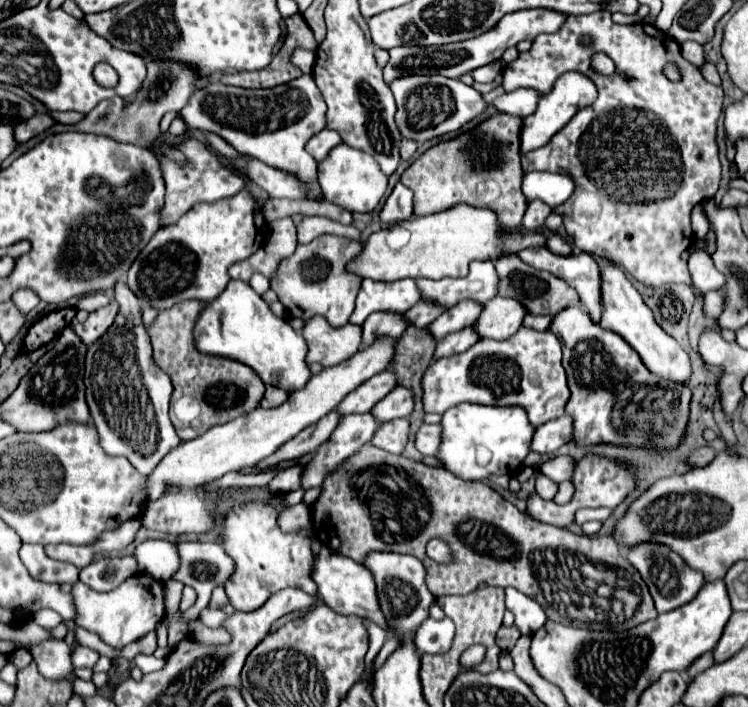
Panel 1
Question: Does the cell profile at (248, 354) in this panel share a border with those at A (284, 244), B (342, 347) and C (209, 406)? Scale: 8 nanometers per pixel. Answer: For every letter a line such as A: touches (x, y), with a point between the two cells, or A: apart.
A: touches (240, 280)
B: touches (307, 346)
C: touches (220, 356)

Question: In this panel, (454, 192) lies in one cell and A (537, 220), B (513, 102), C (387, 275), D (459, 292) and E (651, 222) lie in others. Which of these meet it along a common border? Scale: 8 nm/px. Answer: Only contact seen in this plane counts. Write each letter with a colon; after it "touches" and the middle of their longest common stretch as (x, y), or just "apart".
A: touches (523, 214)
B: touches (508, 114)
C: touches (471, 206)
D: apart
E: touches (521, 165)

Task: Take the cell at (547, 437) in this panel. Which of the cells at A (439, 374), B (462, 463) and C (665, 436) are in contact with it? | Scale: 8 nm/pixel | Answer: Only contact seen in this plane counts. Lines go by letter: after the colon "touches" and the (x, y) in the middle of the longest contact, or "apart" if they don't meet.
A: touches (549, 420)
B: touches (531, 439)
C: touches (571, 424)

